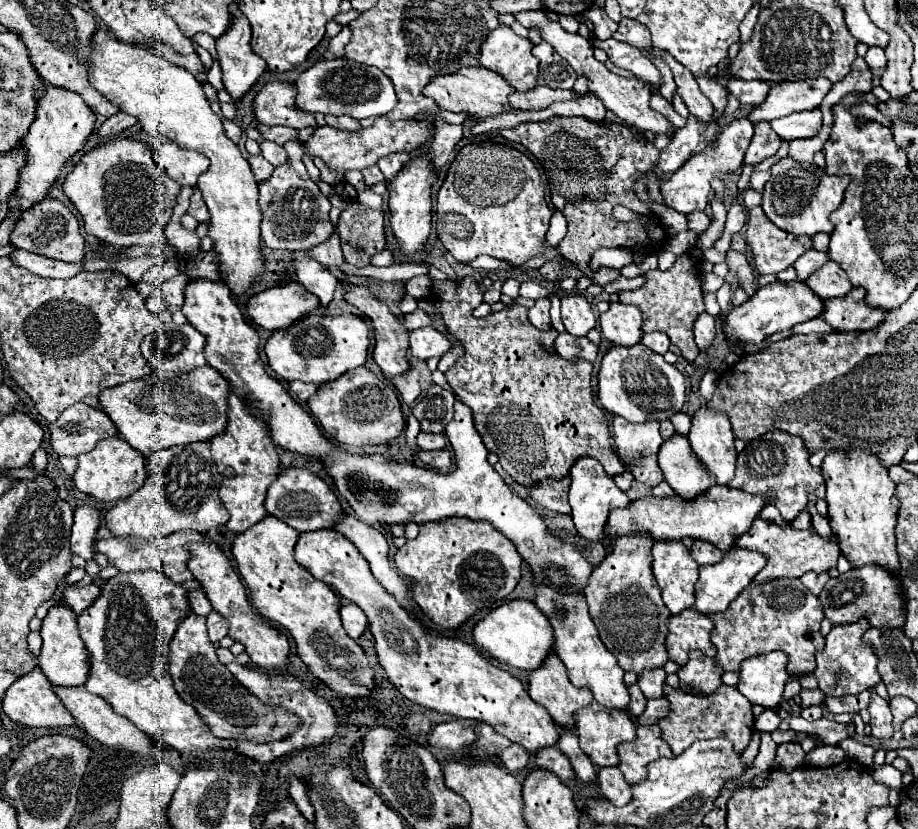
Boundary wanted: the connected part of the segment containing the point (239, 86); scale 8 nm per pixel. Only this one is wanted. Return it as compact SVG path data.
M238 2L230 4L230 14L230 26L220 38L216 38L216 50L224 72L224 88L238 102L238 98L260 78L266 66L250 48L250 22L240 12Z

